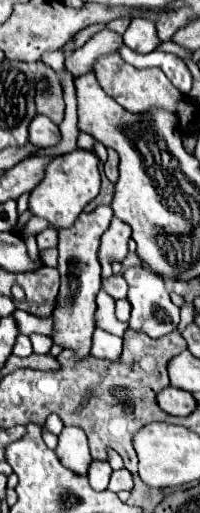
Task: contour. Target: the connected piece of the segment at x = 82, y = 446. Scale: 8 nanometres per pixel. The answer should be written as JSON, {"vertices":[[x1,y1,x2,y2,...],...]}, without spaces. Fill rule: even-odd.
{"vertices":[[65,426,59,434,55,454,69,470,73,470,77,474,85,474,91,464,91,454,89,454,87,436,85,436,83,428]]}

